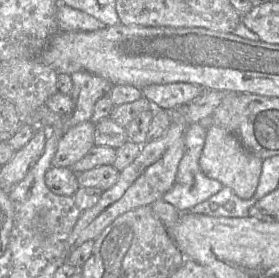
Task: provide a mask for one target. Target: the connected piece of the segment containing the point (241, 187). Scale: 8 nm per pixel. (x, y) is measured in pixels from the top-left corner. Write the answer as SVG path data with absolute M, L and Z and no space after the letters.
M210 126L206 130L199 165L207 177L219 181L224 187L229 187L239 198L249 199L256 191L262 160L249 152L230 132L218 126Z

